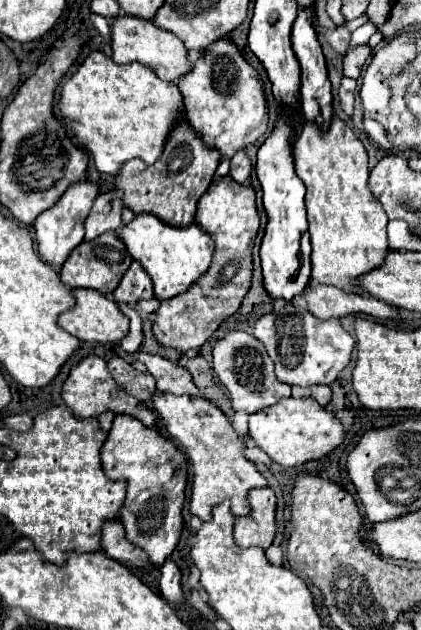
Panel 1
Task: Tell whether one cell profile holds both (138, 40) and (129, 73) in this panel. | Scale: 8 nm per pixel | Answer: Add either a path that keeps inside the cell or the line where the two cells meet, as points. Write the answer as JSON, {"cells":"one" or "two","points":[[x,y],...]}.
{"cells":"two","points":[[111,58],[116,64],[121,65],[132,62],[142,63],[150,70],[156,72],[162,80],[177,83]]}

